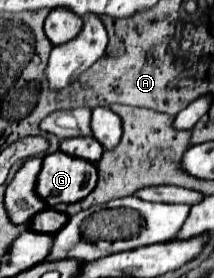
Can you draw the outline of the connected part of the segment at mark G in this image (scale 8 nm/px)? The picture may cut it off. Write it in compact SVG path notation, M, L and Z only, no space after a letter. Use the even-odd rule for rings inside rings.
M57 151L43 159L35 191L49 207L55 207L57 203L81 201L95 189L95 183L97 169L93 163Z

